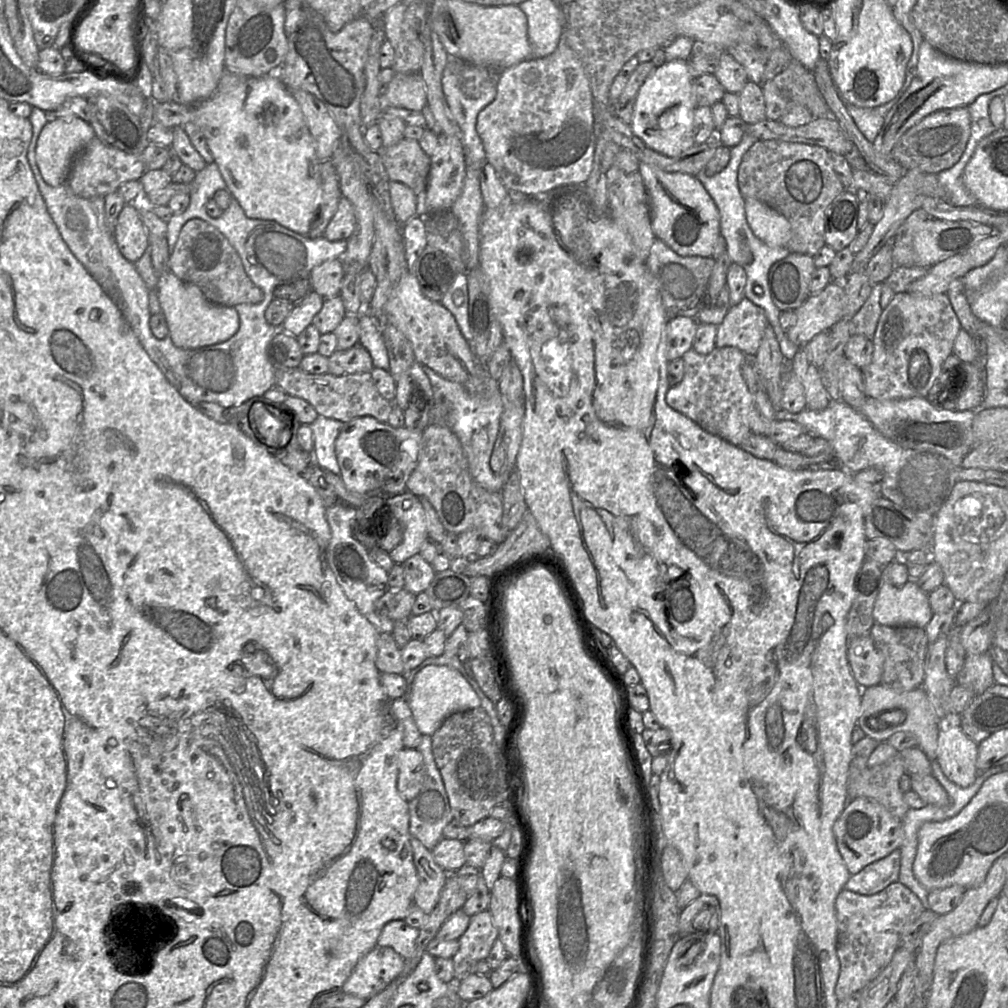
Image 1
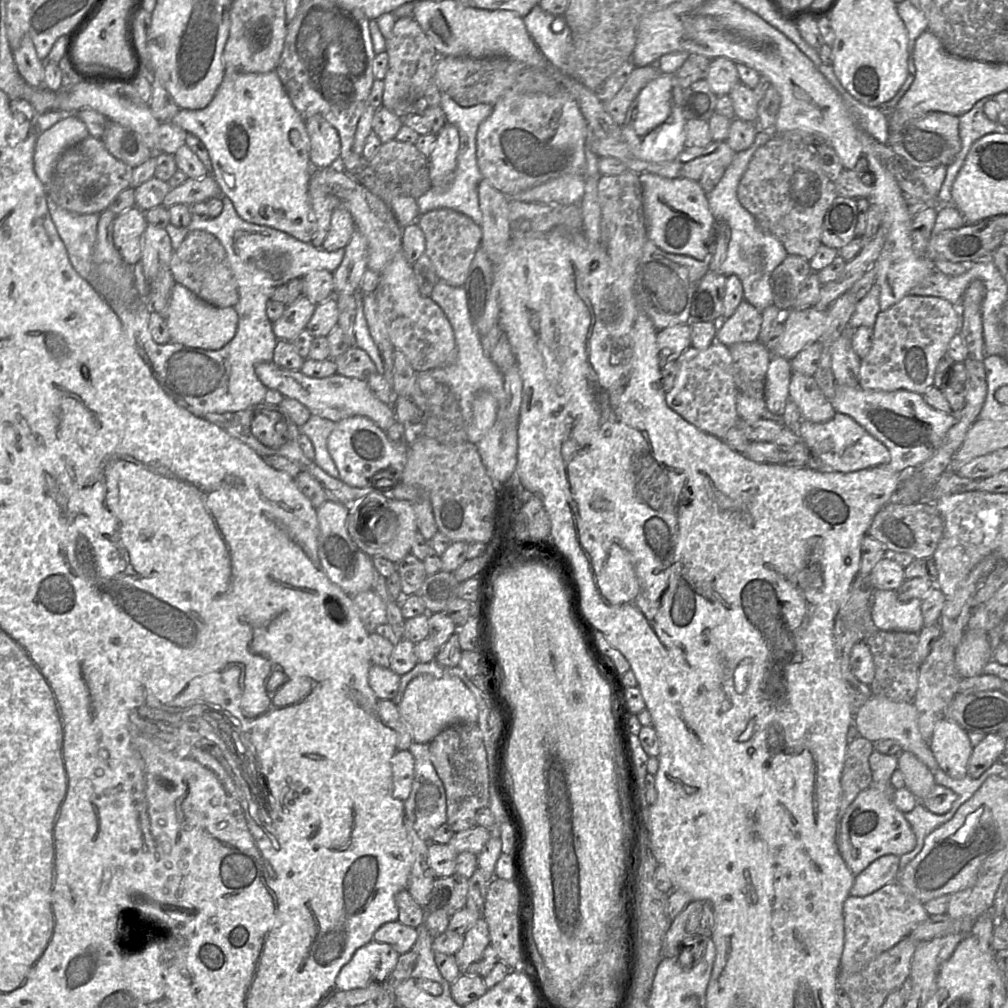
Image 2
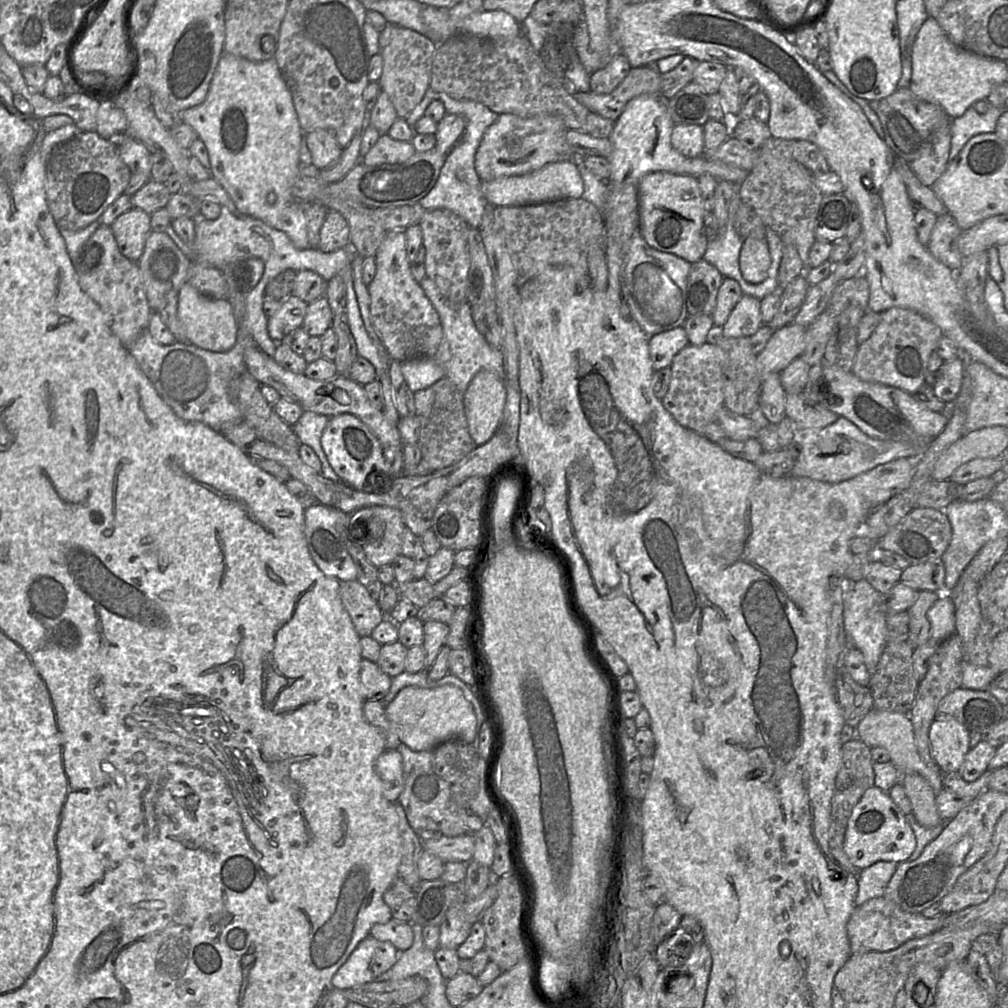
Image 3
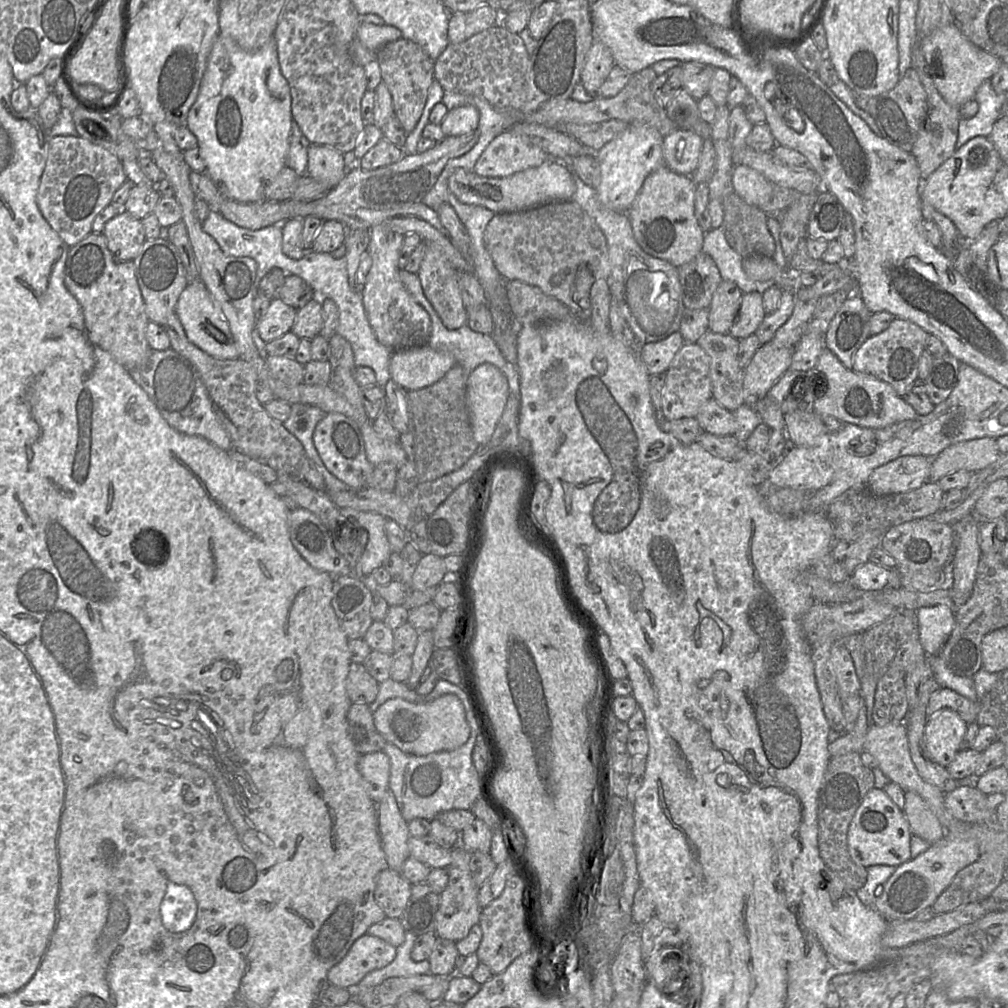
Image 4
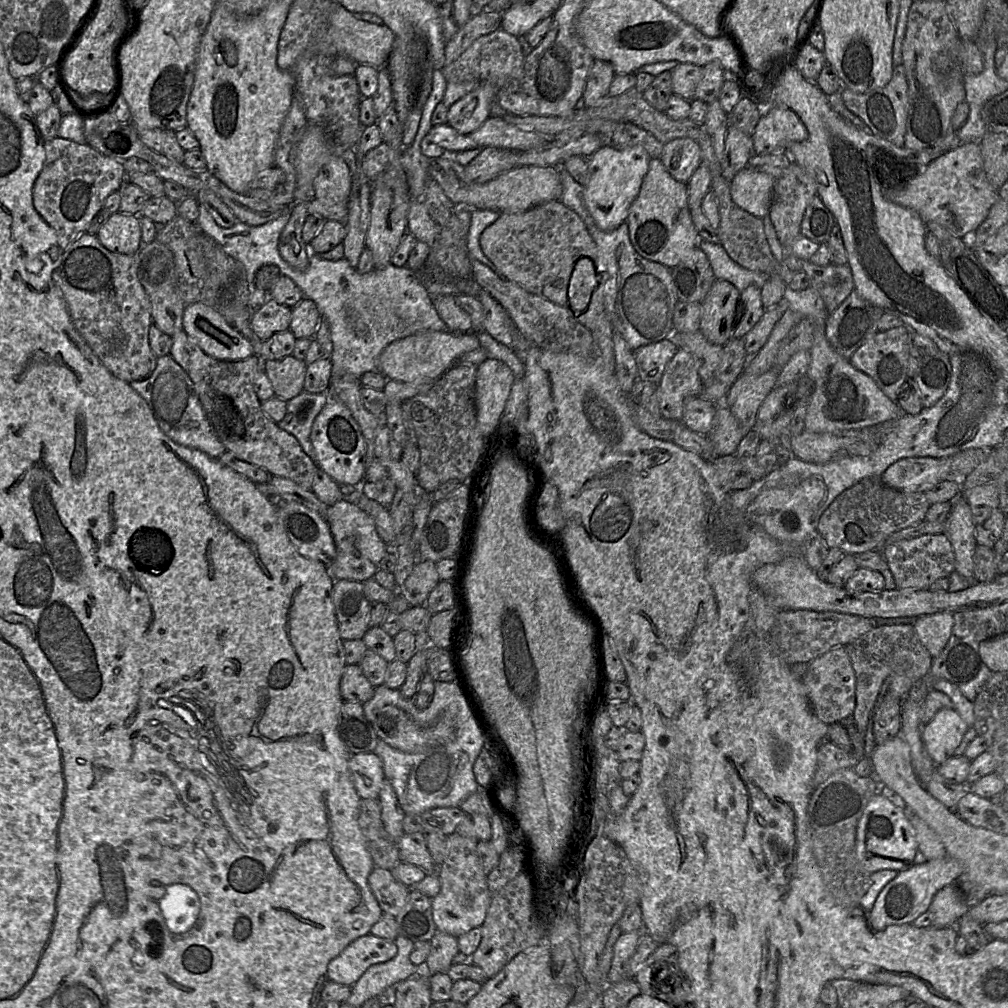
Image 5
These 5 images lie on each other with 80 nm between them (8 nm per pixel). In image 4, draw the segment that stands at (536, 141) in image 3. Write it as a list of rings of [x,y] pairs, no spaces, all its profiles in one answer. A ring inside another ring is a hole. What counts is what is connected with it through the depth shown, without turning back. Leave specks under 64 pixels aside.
[[[507,129],[488,144],[475,163],[474,173],[483,177],[506,177],[540,166],[549,159],[551,157],[540,147]]]

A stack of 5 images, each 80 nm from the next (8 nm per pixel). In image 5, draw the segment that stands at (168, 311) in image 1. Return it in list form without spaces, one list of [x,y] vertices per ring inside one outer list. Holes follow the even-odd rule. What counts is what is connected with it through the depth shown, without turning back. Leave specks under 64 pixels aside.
[[[197,302],[185,306],[182,323],[188,338],[215,359],[237,361],[254,355],[252,342],[208,305]]]

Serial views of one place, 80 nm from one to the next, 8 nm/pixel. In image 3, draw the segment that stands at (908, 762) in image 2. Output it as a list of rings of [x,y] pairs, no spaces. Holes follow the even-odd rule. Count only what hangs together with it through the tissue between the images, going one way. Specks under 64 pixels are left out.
[[[903,774],[901,783],[912,806],[912,814],[923,827],[936,827],[942,818],[936,808],[935,796],[928,781],[919,774]]]

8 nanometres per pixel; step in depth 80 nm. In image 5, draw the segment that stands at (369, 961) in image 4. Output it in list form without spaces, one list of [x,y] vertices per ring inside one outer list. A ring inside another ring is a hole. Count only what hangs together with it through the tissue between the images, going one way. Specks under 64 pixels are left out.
[[[371,933],[362,935],[328,963],[328,979],[352,986],[370,966],[386,962],[396,954],[397,946],[394,941]]]

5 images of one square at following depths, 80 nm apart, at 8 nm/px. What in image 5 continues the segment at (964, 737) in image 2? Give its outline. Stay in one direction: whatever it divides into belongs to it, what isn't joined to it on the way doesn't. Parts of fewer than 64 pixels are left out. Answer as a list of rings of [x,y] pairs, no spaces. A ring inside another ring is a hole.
[[[942,708],[924,725],[922,739],[929,756],[937,765],[953,757],[967,729],[967,724],[953,708]]]

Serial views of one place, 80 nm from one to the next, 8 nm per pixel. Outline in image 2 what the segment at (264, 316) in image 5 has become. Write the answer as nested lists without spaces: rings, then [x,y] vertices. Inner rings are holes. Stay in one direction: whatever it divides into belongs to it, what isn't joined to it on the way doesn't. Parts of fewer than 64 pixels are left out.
[[[306,297],[286,305],[284,313],[272,323],[273,332],[278,340],[290,341],[296,337],[312,317],[317,304],[313,304]]]

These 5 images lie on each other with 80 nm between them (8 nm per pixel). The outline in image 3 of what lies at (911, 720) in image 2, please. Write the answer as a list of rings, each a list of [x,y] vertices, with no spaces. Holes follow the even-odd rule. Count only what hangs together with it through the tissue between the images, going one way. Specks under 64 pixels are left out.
[[[872,709],[858,723],[857,733],[858,738],[870,748],[883,747],[888,751],[890,761],[901,774],[901,778],[903,774],[916,773],[928,781],[935,794],[944,788],[942,771],[936,764],[935,766],[925,764],[918,753],[913,725],[908,714]]]

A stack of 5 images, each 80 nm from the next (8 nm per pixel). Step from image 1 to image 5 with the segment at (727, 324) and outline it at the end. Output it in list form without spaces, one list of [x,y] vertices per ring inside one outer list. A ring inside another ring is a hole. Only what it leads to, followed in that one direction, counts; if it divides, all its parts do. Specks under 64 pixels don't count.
[[[756,285],[745,288],[740,293],[740,299],[736,305],[732,338],[743,338],[761,319],[765,310],[761,288]]]

